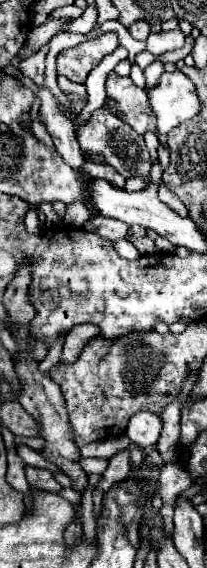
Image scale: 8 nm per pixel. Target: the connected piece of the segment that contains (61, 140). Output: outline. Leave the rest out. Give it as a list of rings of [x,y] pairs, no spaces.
[[[39,87],[39,115],[43,117],[47,133],[53,137],[55,149],[59,155],[75,167],[75,173],[79,173],[79,163],[83,163],[83,153],[79,151],[79,143],[75,143],[75,123],[61,111],[59,101],[47,87]]]

